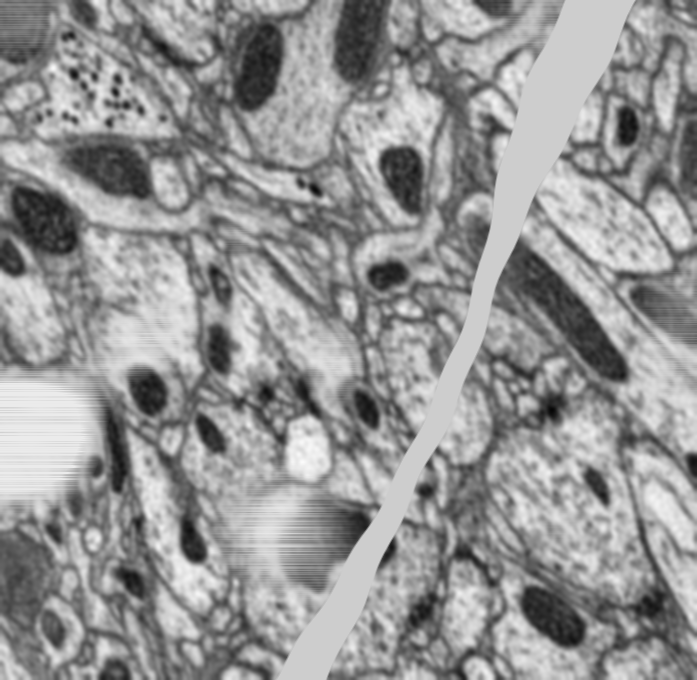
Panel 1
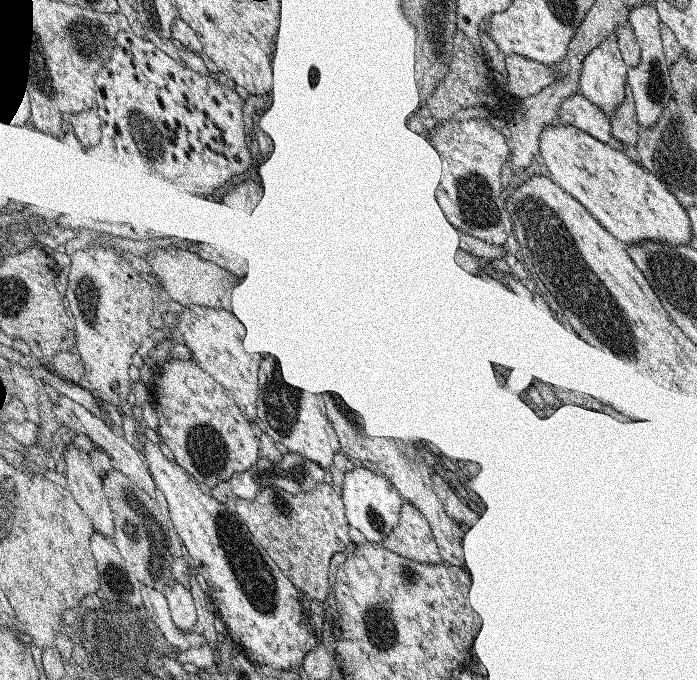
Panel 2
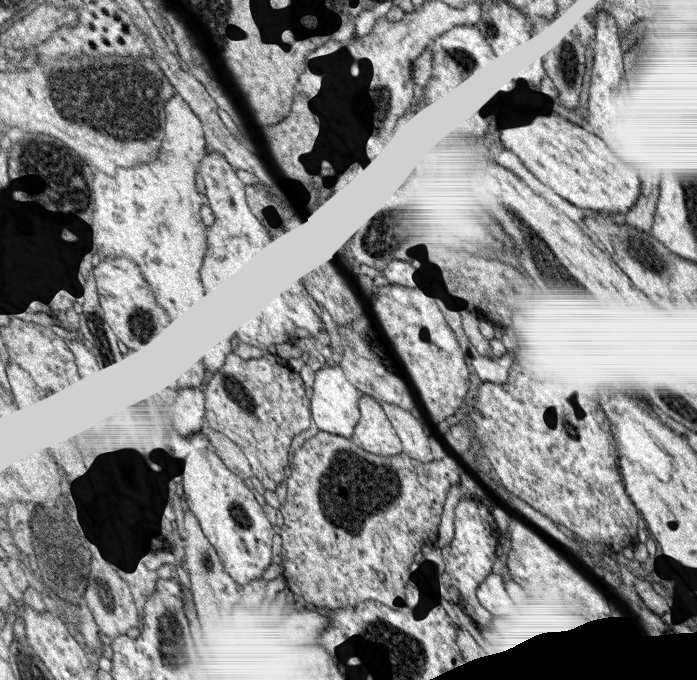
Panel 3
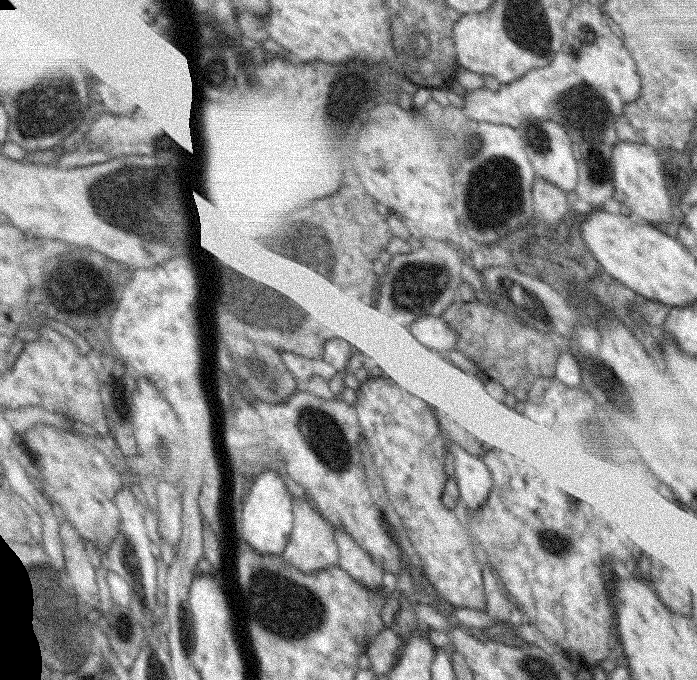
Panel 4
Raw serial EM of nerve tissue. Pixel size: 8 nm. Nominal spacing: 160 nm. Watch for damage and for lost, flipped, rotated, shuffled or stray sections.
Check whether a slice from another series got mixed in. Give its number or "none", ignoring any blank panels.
none

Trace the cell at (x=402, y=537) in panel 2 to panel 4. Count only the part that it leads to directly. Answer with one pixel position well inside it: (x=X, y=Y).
(x=313, y=545)

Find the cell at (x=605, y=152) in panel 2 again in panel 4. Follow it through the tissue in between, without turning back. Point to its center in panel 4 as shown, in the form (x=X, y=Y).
(x=658, y=267)

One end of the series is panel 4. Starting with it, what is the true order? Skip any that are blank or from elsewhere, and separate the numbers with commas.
4, 3, 1, 2

